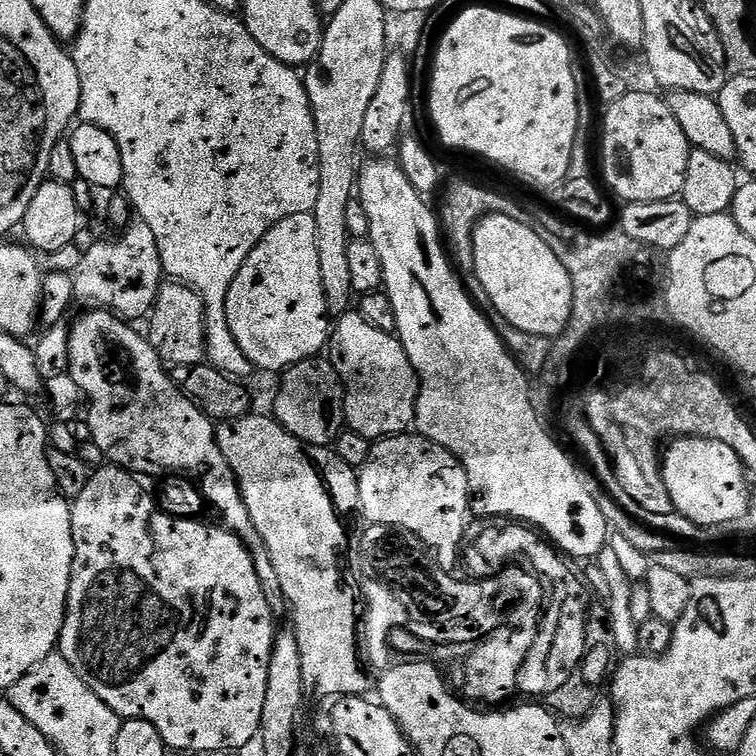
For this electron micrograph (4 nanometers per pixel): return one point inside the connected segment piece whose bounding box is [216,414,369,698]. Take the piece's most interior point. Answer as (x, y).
(304, 501)

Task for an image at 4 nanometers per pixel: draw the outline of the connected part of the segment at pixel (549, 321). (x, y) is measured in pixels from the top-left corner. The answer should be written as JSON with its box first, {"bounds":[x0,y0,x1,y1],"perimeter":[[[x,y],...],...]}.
{"bounds":[472,213,573,338],"perimeter":[[[501,213],[483,217],[472,230],[472,244],[474,266],[478,274],[478,282],[485,287],[486,294],[490,294],[490,302],[518,330],[535,336],[560,338],[573,323],[572,316],[572,283],[570,274],[566,274],[566,266],[558,262],[558,254],[542,242],[539,231],[533,226],[516,222],[512,217],[504,217]]]}

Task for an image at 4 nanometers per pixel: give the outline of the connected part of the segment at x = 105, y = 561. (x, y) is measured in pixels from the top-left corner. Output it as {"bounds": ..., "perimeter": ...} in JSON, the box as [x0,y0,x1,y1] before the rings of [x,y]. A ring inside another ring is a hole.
{"bounds":[59,466,278,752],"perimeter":[[[103,466],[89,475],[86,490],[78,494],[72,506],[72,537],[74,538],[74,566],[68,591],[68,605],[64,611],[64,625],[60,631],[59,655],[74,666],[78,678],[114,710],[121,721],[145,720],[162,734],[169,749],[180,752],[236,752],[248,743],[255,741],[260,734],[262,705],[266,703],[266,678],[270,674],[272,647],[278,631],[270,606],[262,594],[262,585],[258,582],[254,570],[253,557],[248,553],[244,541],[225,528],[216,528],[212,524],[203,524],[200,520],[184,520],[181,516],[172,516],[160,507],[157,497],[152,496],[139,484],[137,477],[127,468]]]}

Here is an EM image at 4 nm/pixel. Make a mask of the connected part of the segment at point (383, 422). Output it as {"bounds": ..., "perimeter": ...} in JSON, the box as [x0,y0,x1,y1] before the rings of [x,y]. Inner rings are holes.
{"bounds":[326,310,420,442],"perimeter":[[[349,310],[335,321],[326,345],[326,356],[344,387],[347,431],[357,432],[362,438],[375,442],[407,433],[415,425],[420,379],[395,335],[383,333],[359,311]]]}

